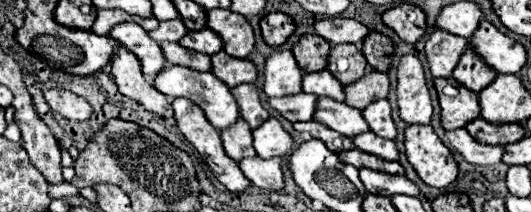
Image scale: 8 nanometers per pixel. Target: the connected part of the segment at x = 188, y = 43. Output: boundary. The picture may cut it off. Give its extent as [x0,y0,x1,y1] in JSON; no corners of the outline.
[178,29,222,55]

